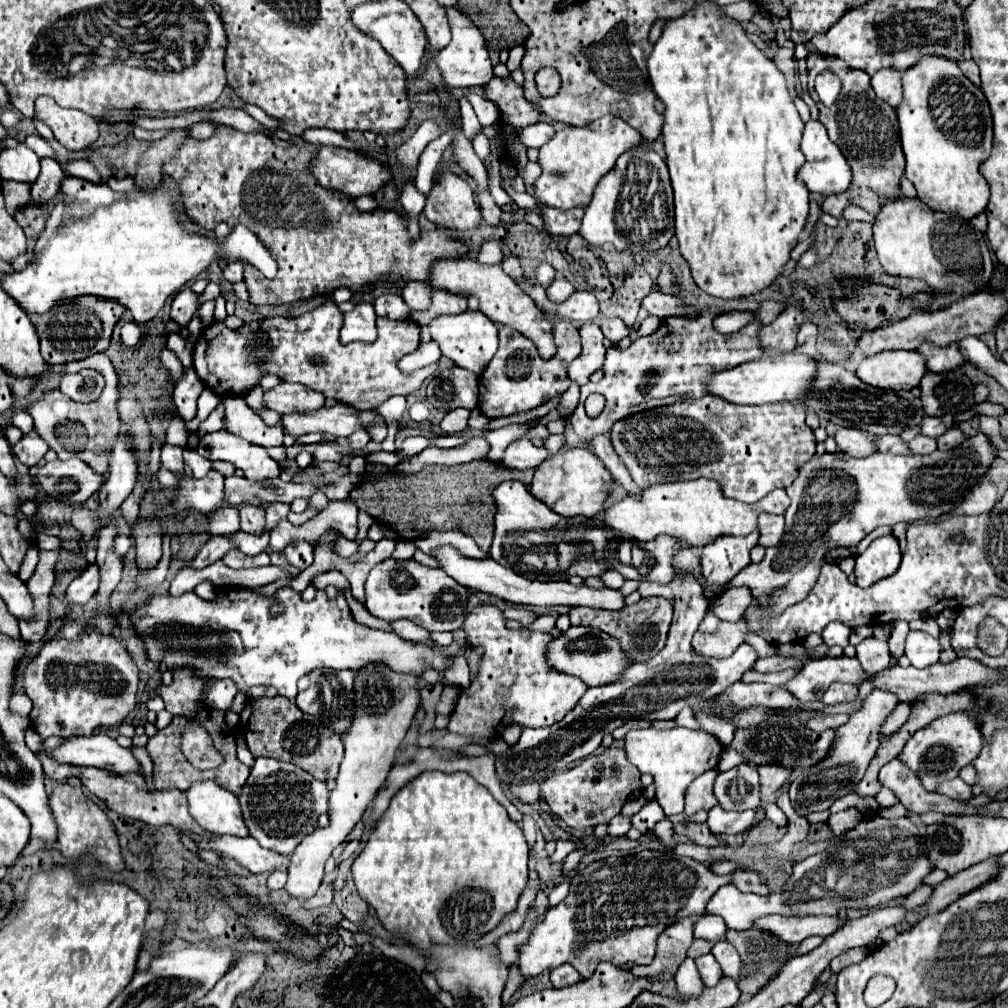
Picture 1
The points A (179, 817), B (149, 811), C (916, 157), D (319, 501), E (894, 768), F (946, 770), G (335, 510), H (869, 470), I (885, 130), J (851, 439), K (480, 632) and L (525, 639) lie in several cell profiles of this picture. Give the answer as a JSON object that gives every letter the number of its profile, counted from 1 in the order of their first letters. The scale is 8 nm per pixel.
{"A":1,"B":1,"C":2,"D":3,"E":4,"F":5,"G":6,"H":7,"I":8,"J":9,"K":10,"L":10}

